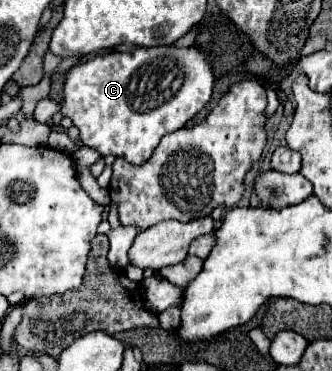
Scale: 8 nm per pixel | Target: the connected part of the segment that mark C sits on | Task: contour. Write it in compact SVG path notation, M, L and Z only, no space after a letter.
M140 46L132 52L100 54L72 66L64 80L64 98L60 104L62 116L70 118L72 124L80 130L80 140L84 142L84 146L94 148L102 156L106 154L120 156L130 164L140 166L152 156L154 148L158 146L164 134L182 128L208 104L212 88L214 88L212 64L202 50L194 46L190 48Z

